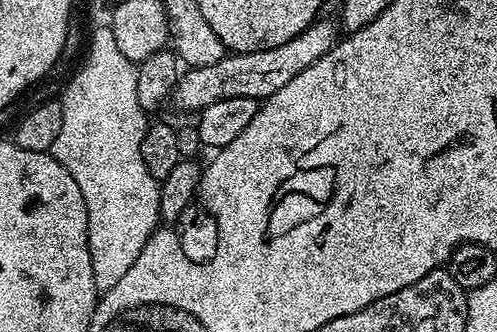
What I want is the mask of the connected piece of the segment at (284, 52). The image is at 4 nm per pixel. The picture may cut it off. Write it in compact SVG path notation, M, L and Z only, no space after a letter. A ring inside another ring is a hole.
M318 19L304 29L295 39L283 43L279 47L260 49L250 53L230 52L219 63L207 67L189 67L178 76L173 86L171 102L177 109L194 109L200 111L211 107L211 103L219 103L219 99L243 99L255 97L267 99L279 91L279 87L287 87L299 71L311 67L323 54L333 48L333 25L324 19Z

